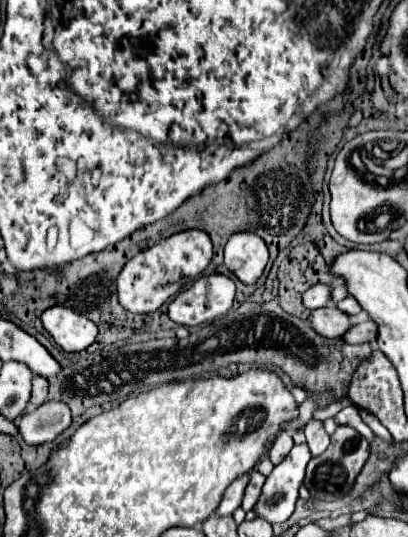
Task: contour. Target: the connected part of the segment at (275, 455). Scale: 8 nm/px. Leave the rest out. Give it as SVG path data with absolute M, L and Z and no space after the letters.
M283 431L283 433L277 437L277 441L273 443L271 451L269 451L271 463L273 463L273 465L279 465L279 463L289 455L291 447L293 447L293 439L291 439L291 435L289 435L287 431Z

